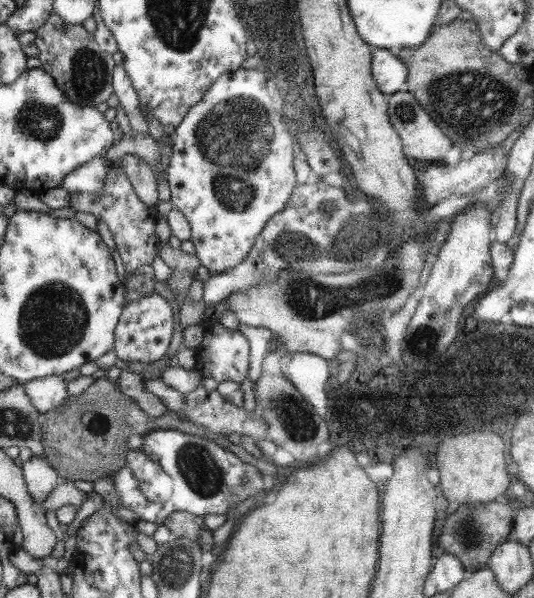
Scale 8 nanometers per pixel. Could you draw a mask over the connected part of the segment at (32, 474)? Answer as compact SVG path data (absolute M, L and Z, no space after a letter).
M32 454L27 461L22 462L20 470L28 496L36 504L46 500L58 482L59 476L50 457L40 458L40 456Z

